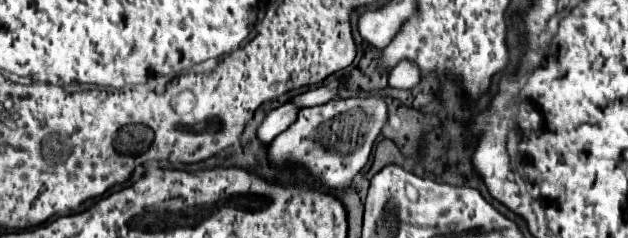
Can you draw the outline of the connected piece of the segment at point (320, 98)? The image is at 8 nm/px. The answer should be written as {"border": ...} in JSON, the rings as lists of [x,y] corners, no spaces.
{"border":[[[320,86],[320,88],[308,90],[308,92],[304,92],[304,94],[298,94],[298,96],[296,96],[296,98],[292,98],[290,102],[292,102],[294,106],[308,108],[308,106],[326,104],[326,102],[330,102],[334,96],[336,96],[336,92],[334,92],[334,90],[328,90],[326,86]]]}

